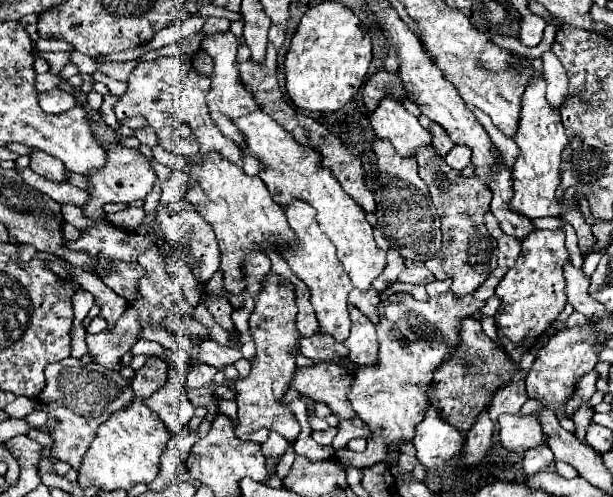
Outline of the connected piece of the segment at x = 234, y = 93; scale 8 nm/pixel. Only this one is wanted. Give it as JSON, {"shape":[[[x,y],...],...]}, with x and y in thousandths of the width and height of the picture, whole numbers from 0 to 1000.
{"shape":[[[365,64],[365,68],[349,68],[343,76],[330,80],[330,101],[336,101],[346,117],[349,117],[349,149],[346,149],[346,181],[339,193],[339,217],[343,229],[352,245],[352,254],[359,258],[359,266],[375,278],[378,286],[385,286],[395,298],[398,286],[398,270],[388,262],[388,254],[382,254],[382,237],[392,237],[398,229],[408,229],[414,221],[421,221],[418,201],[411,197],[408,185],[398,181],[395,169],[388,169],[388,137],[385,137],[385,97],[388,97],[388,80],[378,64]]]}

